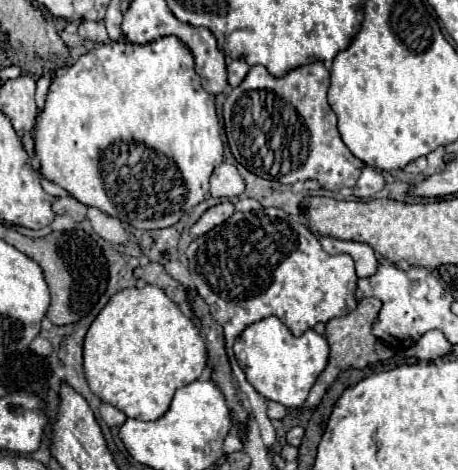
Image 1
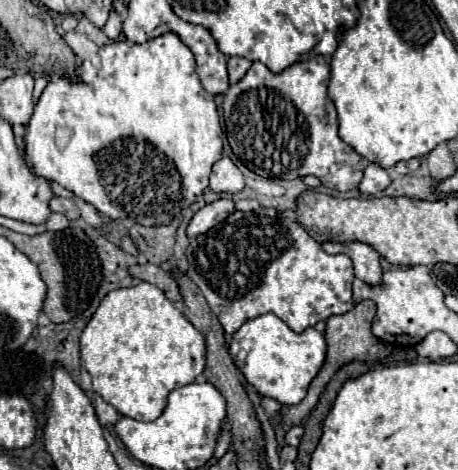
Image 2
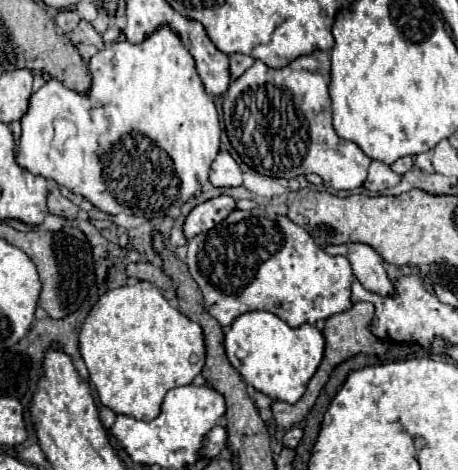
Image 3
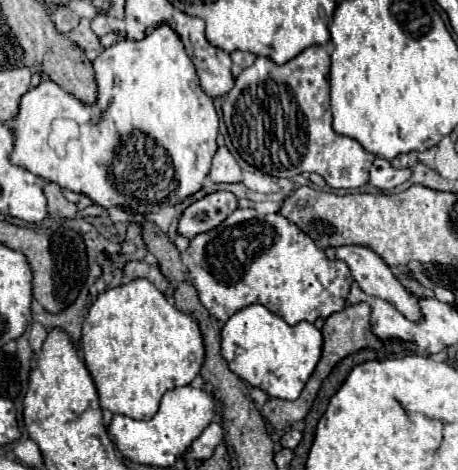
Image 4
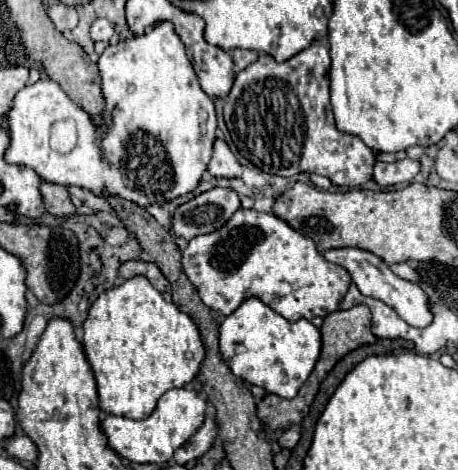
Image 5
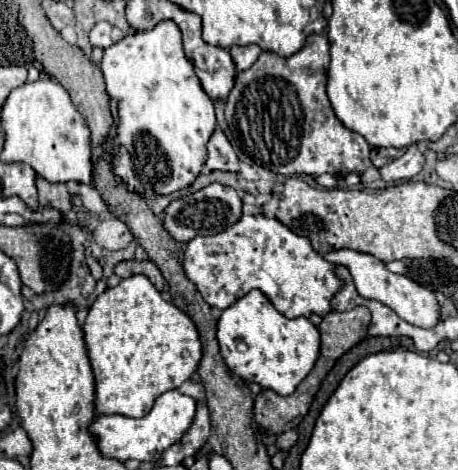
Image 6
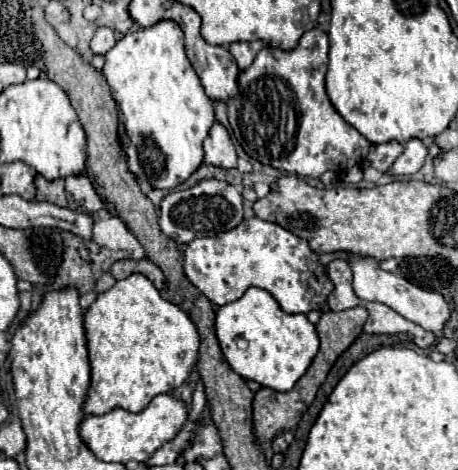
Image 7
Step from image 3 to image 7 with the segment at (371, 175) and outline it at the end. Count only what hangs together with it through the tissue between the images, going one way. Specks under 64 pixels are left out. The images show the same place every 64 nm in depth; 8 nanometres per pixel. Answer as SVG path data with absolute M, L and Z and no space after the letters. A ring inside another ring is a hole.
M412 138L404 144L404 154L394 162L390 172L392 174L414 174L422 168L426 154L428 154L426 144L418 138Z

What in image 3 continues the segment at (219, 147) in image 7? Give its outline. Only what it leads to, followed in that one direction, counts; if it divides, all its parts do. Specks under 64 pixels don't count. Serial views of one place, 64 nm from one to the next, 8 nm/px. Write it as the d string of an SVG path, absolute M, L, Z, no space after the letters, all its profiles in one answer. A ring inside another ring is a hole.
M222 150L212 162L210 182L214 186L242 186L242 170L226 150Z

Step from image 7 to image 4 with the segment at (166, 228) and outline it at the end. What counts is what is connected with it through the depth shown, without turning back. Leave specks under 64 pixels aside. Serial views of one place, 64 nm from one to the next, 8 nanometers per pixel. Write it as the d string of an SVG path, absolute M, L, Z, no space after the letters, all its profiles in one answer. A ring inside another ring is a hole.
M218 190L202 200L190 204L178 222L178 234L186 238L194 238L202 232L208 232L222 224L234 210L238 208L238 198L232 192Z

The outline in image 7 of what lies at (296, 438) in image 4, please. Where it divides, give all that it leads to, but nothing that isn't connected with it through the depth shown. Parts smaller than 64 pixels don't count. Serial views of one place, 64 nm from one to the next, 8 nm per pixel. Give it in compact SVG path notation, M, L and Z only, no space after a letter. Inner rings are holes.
M284 432L284 434L280 434L280 436L274 438L272 450L274 450L274 452L286 452L286 448L290 446L292 440L294 440L294 434L292 434L292 432Z

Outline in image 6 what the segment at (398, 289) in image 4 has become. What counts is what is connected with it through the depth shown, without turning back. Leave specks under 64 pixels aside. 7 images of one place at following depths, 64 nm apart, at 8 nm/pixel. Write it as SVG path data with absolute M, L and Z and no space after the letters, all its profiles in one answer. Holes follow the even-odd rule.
M334 250L334 252L324 254L324 260L328 260L330 264L346 266L354 278L354 284L356 284L356 290L360 296L386 304L406 322L420 326L420 328L434 328L440 322L440 304L436 300L436 294L432 290L412 282L410 278L406 278L402 274L392 274L390 270L386 270L384 262L380 262L378 258L374 258L370 254L354 252L354 250Z

